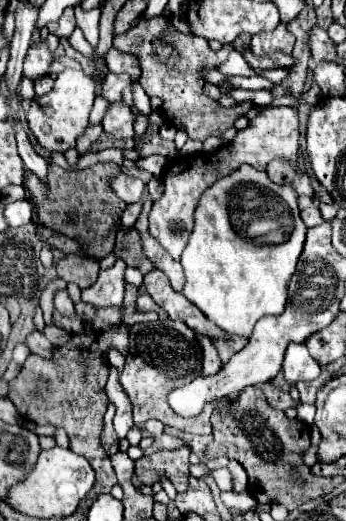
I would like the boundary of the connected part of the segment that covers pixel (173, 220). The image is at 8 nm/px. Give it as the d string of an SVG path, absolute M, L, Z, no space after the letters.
M294 107L264 109L248 123L246 129L238 131L230 143L222 145L212 155L200 153L172 161L164 175L164 195L152 205L148 215L148 233L172 259L178 261L194 229L194 211L198 207L200 195L218 179L236 171L240 165L248 163L258 171L264 171L272 159L284 159L298 171L298 115Z

